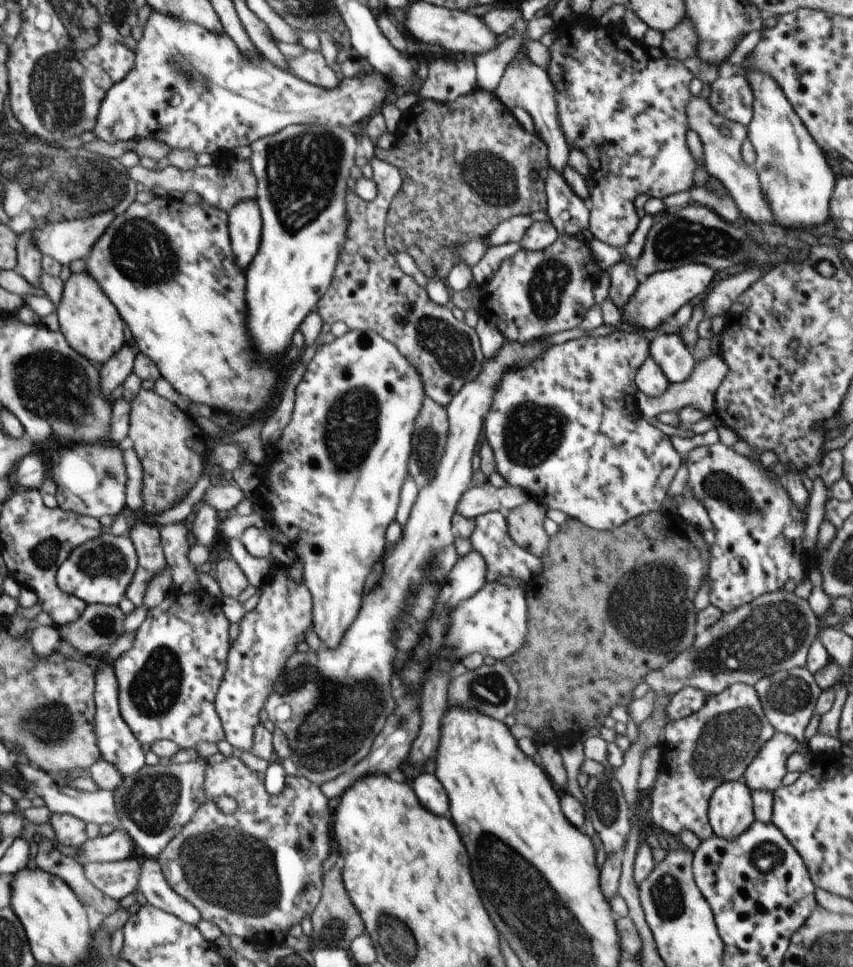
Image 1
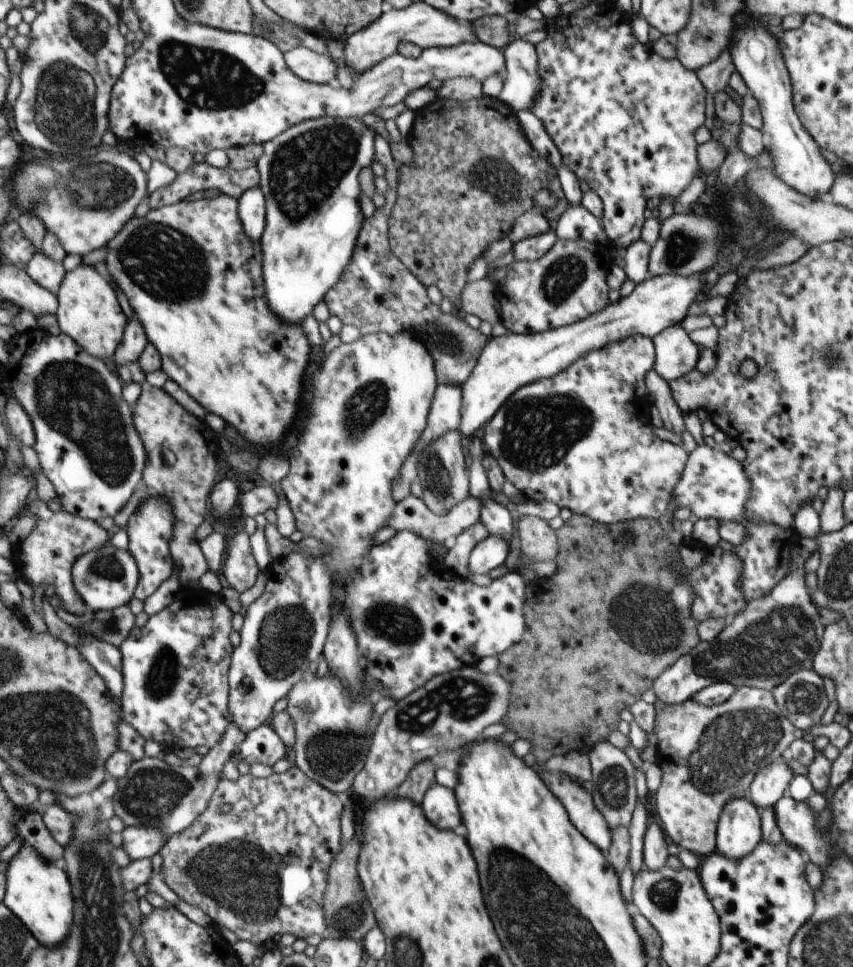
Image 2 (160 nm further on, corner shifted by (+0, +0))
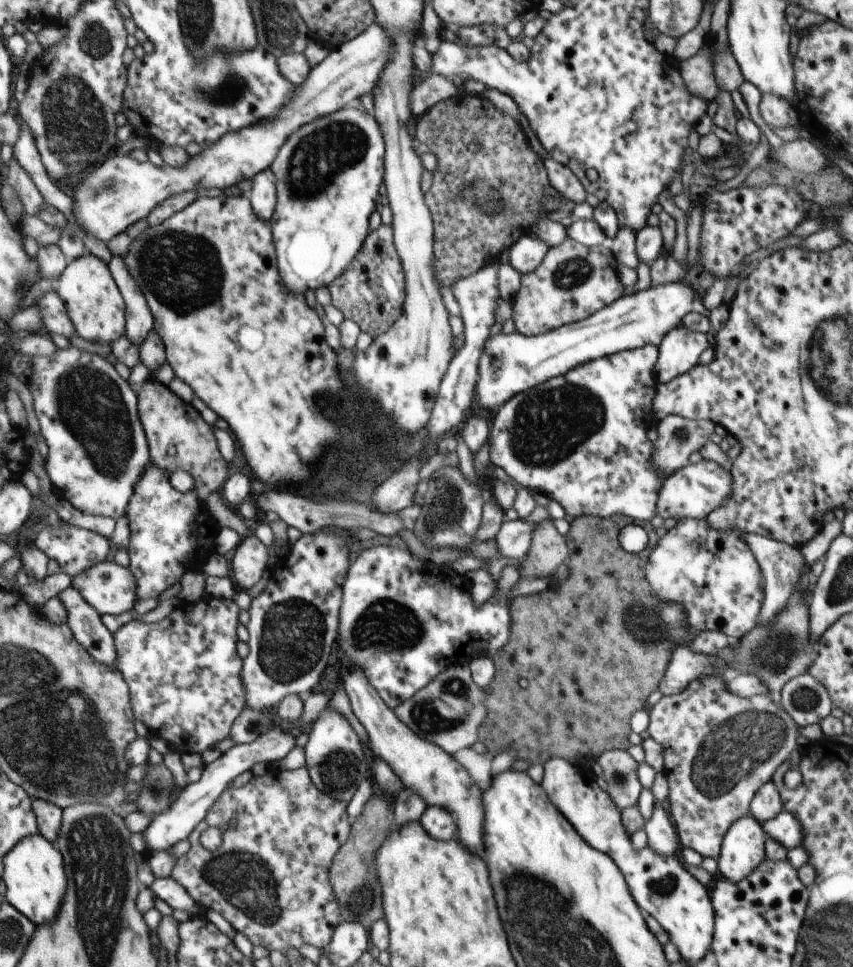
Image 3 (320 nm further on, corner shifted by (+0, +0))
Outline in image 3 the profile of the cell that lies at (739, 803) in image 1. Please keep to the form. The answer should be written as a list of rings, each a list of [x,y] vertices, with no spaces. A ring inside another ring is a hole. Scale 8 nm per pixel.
[[[748,815],[735,821],[724,835],[720,856],[718,876],[733,883],[744,880],[765,860],[765,842],[761,824]]]

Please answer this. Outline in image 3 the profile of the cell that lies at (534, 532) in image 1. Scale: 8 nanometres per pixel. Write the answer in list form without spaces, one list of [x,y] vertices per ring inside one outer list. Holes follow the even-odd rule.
[[[552,519],[536,524],[530,550],[522,560],[524,563],[519,571],[522,577],[550,578],[560,564],[568,562],[569,548],[566,539],[558,532]]]

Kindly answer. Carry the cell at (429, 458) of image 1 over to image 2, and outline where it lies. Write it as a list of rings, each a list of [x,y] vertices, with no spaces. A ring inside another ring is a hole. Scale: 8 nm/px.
[[[450,431],[431,442],[419,458],[417,469],[418,480],[423,487],[422,500],[437,516],[448,514],[469,497],[468,456],[464,445],[462,434],[459,431]]]

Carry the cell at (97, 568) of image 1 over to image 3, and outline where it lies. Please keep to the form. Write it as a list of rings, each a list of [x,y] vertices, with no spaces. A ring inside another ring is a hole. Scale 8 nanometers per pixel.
[[[111,558],[76,575],[71,585],[79,589],[101,615],[128,612],[135,608],[138,599],[133,572]]]

